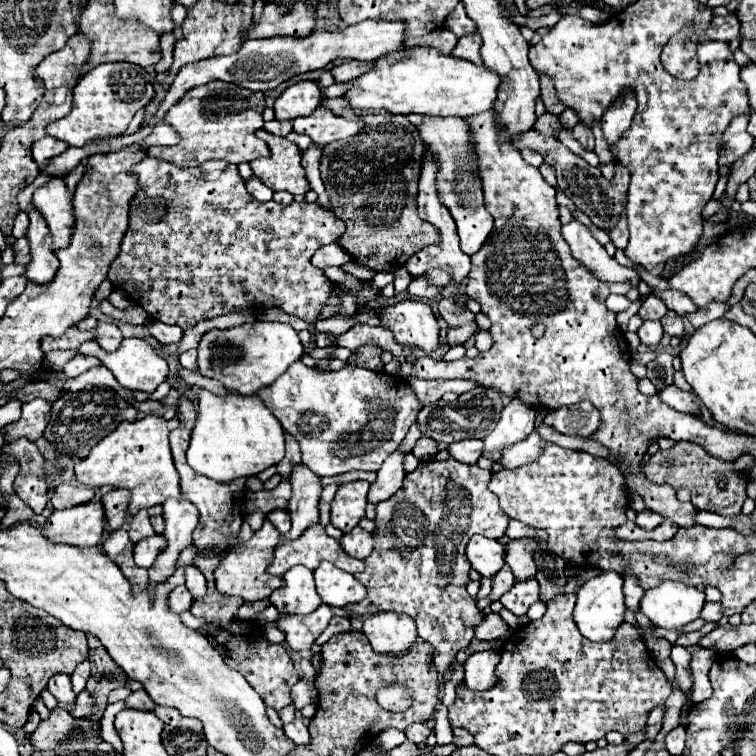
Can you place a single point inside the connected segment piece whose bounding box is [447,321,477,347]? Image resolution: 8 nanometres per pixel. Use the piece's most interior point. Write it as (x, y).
(458, 336)

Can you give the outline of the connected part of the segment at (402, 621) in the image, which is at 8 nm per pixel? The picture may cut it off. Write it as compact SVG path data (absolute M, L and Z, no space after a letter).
M391 611L367 615L363 619L363 633L377 653L389 655L401 655L417 637L415 623L409 619L409 615Z

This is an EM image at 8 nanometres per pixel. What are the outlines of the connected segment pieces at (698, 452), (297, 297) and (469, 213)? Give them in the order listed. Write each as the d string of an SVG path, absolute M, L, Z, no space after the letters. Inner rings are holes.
M675 441L675 445L671 449L659 449L655 455L651 455L651 459L643 465L643 471L651 483L659 483L659 485L667 483L675 491L681 487L689 489L691 491L691 503L701 511L711 511L711 513L719 513L719 515L737 515L741 511L745 499L747 499L745 487L747 487L749 479L741 471L735 471L733 463L735 461L723 461L723 459L709 455L705 451L705 447L701 447L693 441ZM665 459L675 459L677 463L683 463L683 467L665 469L665 467L661 467L661 461L665 461ZM715 473L727 475L729 483L725 489L719 489L715 485Z
M147 155L139 163L133 165L131 173L137 177L139 191L135 193L135 197L131 199L131 205L129 205L129 227L127 227L125 237L121 241L121 253L111 263L107 277L113 283L115 289L117 287L125 289L131 295L131 299L151 315L151 319L161 321L161 323L169 323L169 325L179 325L181 329L193 329L199 321L213 319L217 315L225 315L225 313L231 313L231 311L241 311L241 309L249 309L249 307L257 305L257 309L277 307L277 309L281 309L289 315L301 317L307 323L317 321L321 309L325 307L325 303L331 295L333 285L323 275L321 269L311 265L311 257L319 247L323 247L327 243L333 243L343 235L345 227L343 227L341 219L337 219L333 213L323 211L323 207L319 207L317 203L307 203L307 201L303 201L303 203L293 201L291 205L281 205L281 203L275 203L275 201L259 203L245 189L245 181L241 179L241 175L237 171L237 165L233 165L229 161L217 161L215 159L215 161L205 161L201 167L195 167L195 169L179 169L179 167L175 169L175 167L171 167L171 163L163 163L161 159L155 159L155 157Z
M425 117L419 131L423 143L427 143L439 159L437 187L439 187L441 203L451 211L457 223L461 249L467 255L473 255L475 251L481 249L487 235L491 233L493 217L483 205L479 171L475 167L475 151L471 151L471 143L467 143L467 123L463 123L461 117Z

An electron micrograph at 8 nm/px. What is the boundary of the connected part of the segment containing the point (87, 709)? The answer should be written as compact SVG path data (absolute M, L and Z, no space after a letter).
M83 691L83 693L79 693L77 695L77 701L73 703L73 707L71 707L71 715L73 717L87 717L87 715L91 715L91 709L93 709L93 699L89 697L89 693L87 691Z

